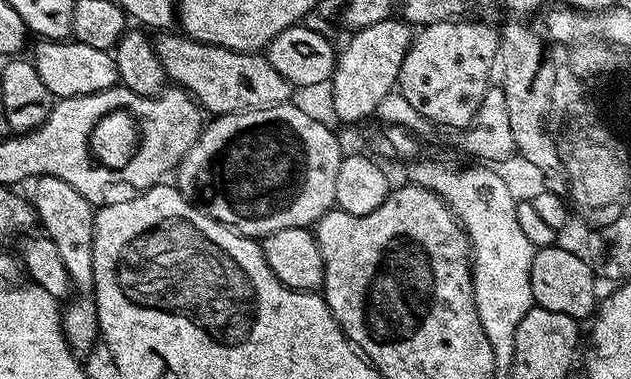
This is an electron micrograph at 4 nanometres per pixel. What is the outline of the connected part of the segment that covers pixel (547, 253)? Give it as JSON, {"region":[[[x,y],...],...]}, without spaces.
{"region":[[[562,245],[539,247],[533,252],[531,261],[531,293],[534,304],[555,313],[567,313],[567,317],[578,321],[588,320],[599,306],[597,286],[599,280],[590,267],[588,258],[568,251]]]}

